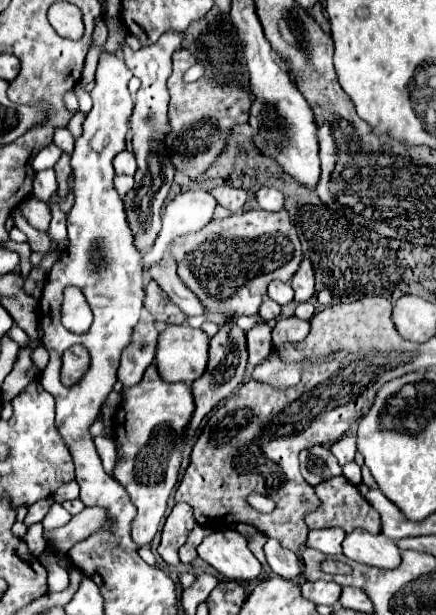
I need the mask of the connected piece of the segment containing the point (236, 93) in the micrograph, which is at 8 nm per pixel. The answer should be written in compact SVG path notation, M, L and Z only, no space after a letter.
M179 49L179 53L173 55L173 73L167 79L167 89L171 91L171 133L167 141L175 167L183 169L183 173L191 179L199 179L199 175L205 173L205 169L223 151L225 137L231 133L231 127L237 123L247 123L251 97L241 87L221 87L211 79L185 83L183 73L191 65L195 65L195 57L187 49Z

